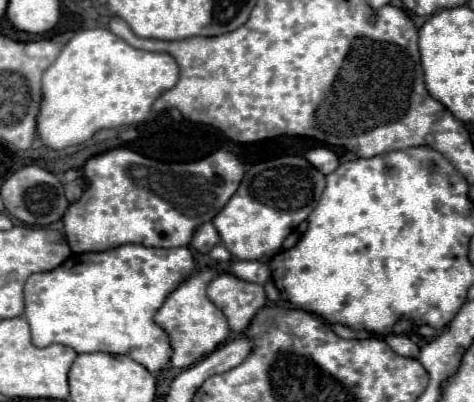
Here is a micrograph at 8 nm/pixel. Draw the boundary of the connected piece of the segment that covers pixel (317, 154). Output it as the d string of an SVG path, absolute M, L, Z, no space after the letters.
M326 147L310 149L310 151L306 153L306 159L308 159L312 165L316 165L316 169L320 169L320 173L324 173L324 175L332 173L332 169L338 167L338 157L336 157L330 149L326 149Z

